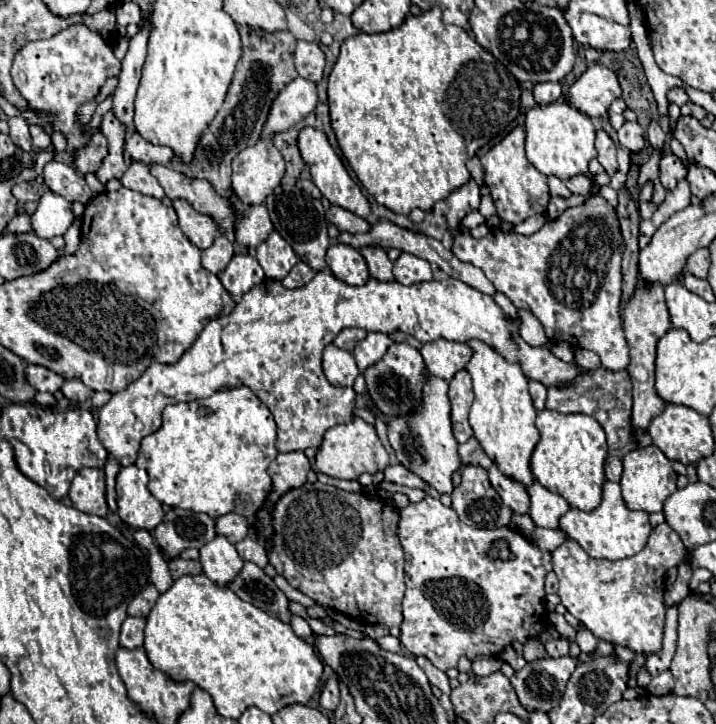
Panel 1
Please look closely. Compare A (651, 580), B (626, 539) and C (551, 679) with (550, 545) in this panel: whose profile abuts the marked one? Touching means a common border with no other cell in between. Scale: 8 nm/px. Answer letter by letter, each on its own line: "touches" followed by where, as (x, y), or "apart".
A: touches (558, 545)
B: touches (563, 531)
C: apart

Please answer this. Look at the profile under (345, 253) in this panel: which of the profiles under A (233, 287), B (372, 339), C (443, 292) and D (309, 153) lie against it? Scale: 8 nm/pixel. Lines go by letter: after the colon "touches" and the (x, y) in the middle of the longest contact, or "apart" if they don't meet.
A: apart
B: apart
C: touches (345, 281)
D: apart

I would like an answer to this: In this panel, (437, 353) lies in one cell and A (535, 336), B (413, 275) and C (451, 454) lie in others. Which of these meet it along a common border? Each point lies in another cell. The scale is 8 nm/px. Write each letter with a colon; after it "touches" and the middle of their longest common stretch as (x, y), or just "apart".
A: apart
B: apart
C: touches (438, 377)

